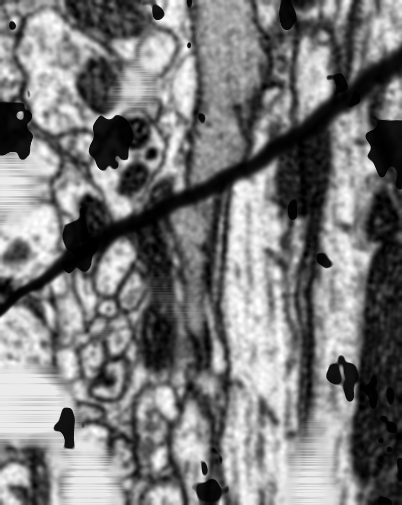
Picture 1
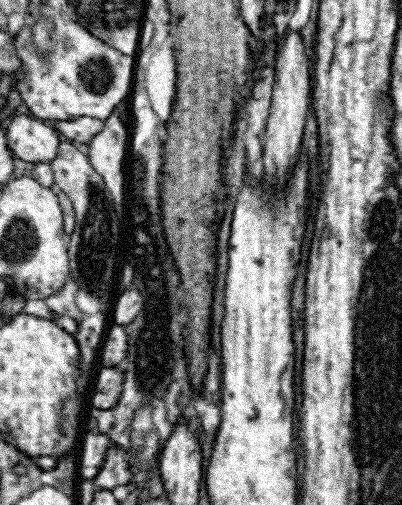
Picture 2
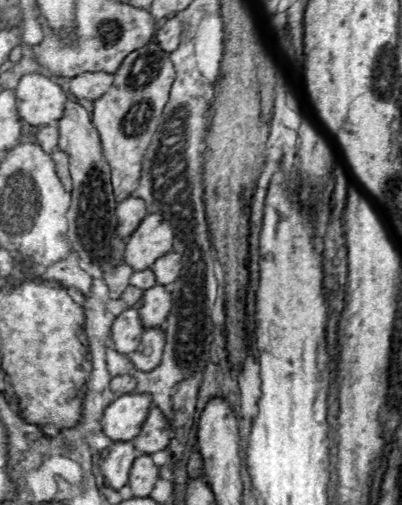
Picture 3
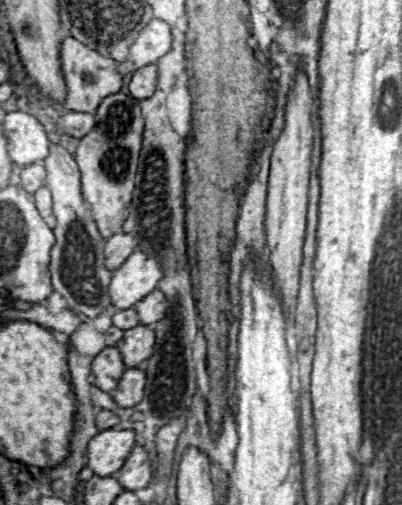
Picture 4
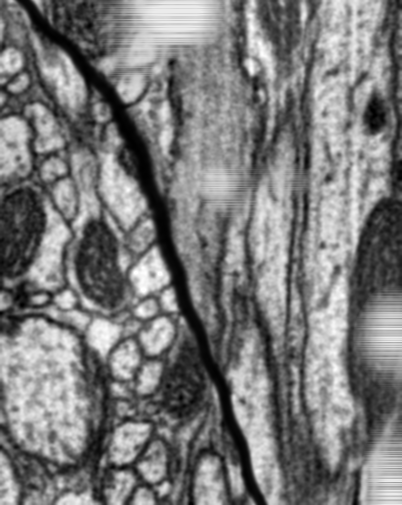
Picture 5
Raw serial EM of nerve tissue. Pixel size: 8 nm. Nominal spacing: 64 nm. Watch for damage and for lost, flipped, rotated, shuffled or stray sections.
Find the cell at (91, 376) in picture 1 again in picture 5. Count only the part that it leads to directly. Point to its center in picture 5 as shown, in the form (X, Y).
(123, 361)

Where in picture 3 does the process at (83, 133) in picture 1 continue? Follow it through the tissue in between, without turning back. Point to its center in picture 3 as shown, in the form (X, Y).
(85, 87)

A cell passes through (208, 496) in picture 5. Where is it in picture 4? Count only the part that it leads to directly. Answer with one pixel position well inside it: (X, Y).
(196, 492)

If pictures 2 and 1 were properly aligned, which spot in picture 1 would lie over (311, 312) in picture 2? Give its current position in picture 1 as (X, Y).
(315, 301)

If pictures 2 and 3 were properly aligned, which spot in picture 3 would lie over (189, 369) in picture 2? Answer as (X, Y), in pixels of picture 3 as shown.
(225, 330)

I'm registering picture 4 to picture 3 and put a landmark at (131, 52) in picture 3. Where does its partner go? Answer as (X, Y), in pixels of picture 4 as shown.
(107, 98)

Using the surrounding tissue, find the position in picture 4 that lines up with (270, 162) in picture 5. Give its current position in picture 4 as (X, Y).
(284, 155)

